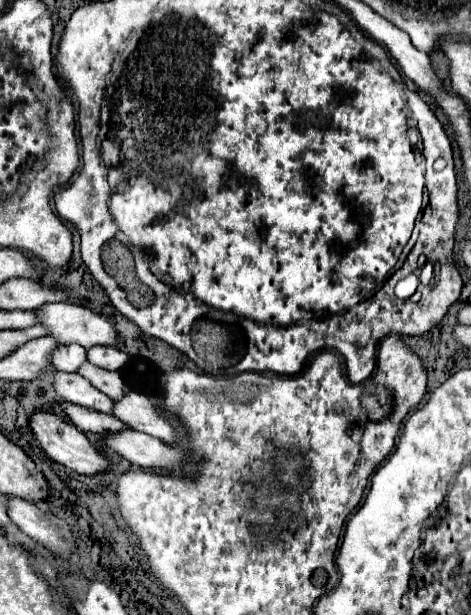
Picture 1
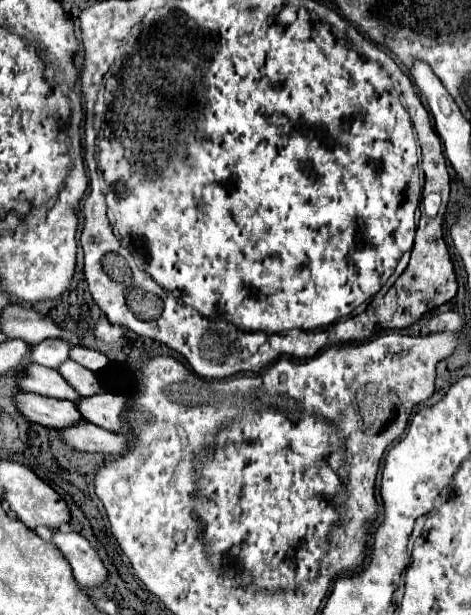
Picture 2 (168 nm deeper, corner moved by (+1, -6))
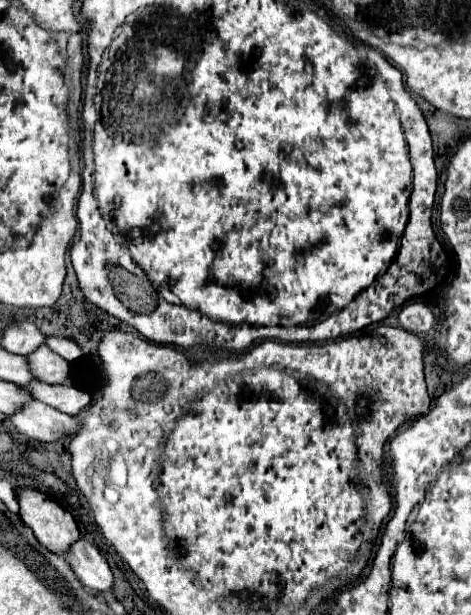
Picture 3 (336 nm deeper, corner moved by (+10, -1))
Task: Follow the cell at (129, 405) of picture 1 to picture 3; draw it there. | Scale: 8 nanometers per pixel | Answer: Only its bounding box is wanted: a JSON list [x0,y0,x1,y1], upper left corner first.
[22,381,92,415]

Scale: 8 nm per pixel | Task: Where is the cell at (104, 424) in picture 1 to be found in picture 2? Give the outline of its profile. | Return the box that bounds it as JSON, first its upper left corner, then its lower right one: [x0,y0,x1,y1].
[17,392,83,430]

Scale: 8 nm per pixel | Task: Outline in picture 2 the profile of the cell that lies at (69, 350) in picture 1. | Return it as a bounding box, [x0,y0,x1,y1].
[31,340,71,368]

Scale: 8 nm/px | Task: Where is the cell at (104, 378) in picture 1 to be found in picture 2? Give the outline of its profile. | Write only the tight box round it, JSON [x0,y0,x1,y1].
[57,360,103,398]

